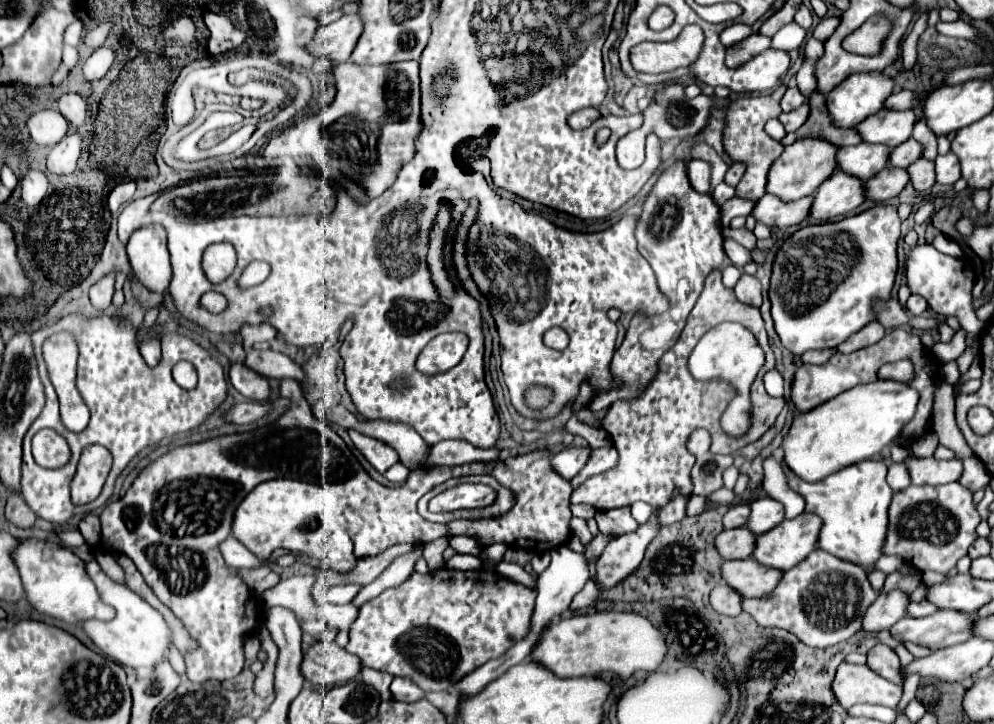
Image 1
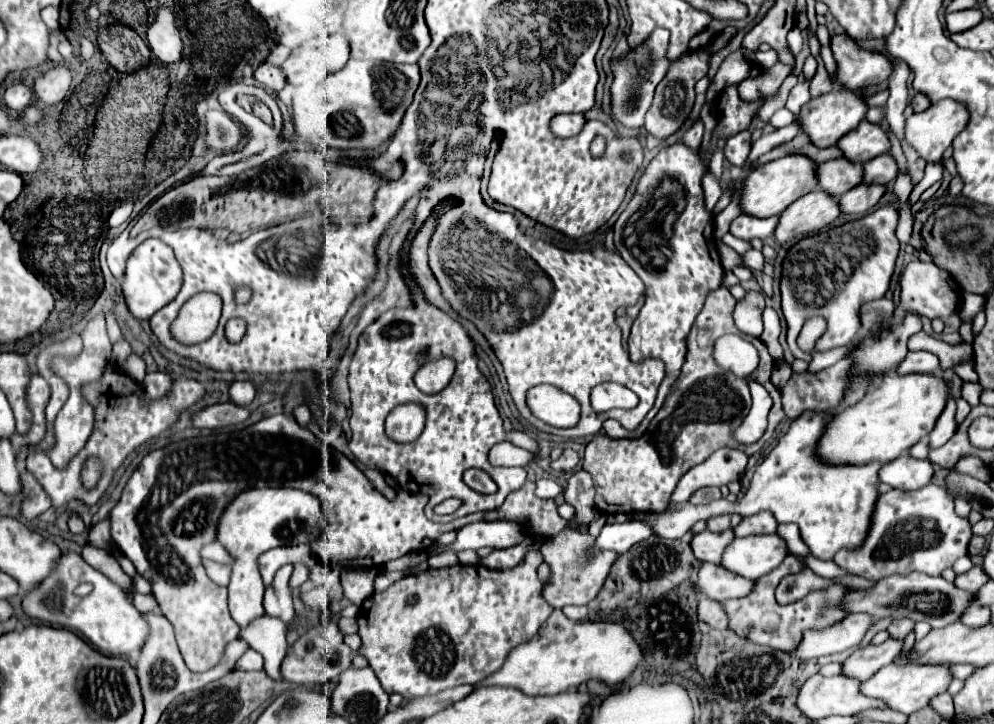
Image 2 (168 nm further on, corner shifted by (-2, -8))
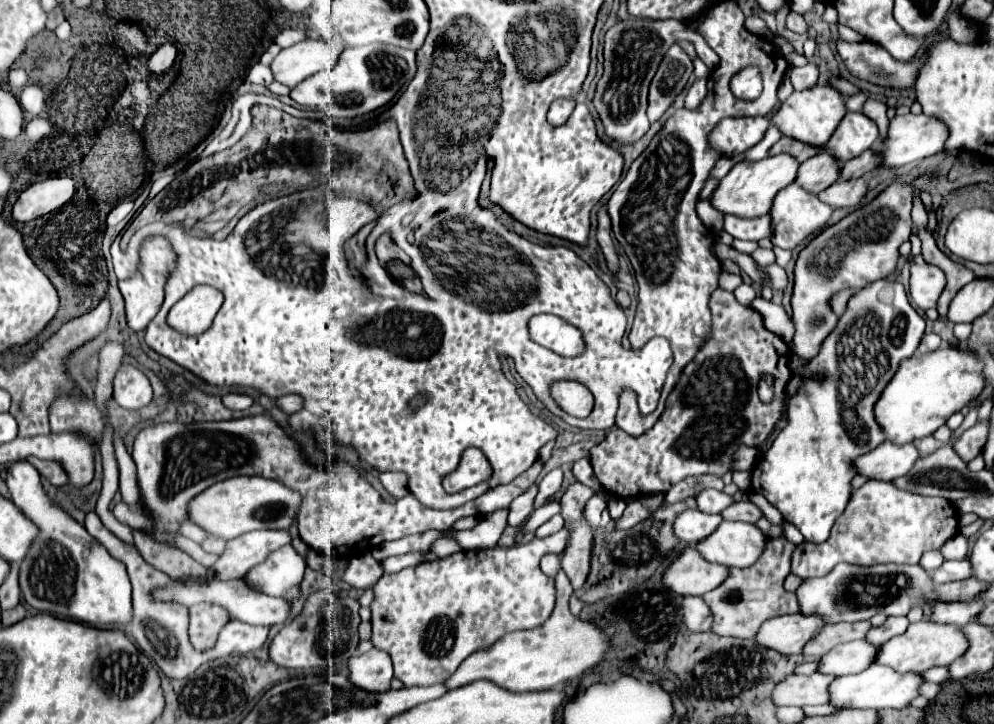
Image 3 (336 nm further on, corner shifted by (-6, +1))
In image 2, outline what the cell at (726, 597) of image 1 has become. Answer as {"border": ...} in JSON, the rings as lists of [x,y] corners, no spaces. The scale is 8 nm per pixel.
{"border":[[[706,596],[700,598],[700,602],[698,602],[698,620],[706,622],[708,626],[712,626],[716,630],[728,628],[728,620],[726,620],[726,612],[722,612],[722,604],[714,602]]]}

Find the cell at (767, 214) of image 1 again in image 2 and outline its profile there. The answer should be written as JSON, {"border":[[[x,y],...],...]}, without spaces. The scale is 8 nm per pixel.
{"border":[[[738,216],[732,226],[730,232],[742,240],[752,240],[752,238],[768,238],[774,236],[774,228],[778,226],[778,216],[772,218],[754,218],[754,216]]]}

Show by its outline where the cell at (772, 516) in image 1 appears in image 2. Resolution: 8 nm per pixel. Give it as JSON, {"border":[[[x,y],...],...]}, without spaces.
{"border":[[[758,512],[750,518],[744,518],[736,528],[734,534],[738,538],[742,536],[754,536],[754,534],[774,534],[778,528],[778,522],[774,520],[774,514],[770,512]]]}

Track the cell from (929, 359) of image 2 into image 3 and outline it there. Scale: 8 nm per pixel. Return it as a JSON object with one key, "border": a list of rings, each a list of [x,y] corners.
{"border":[[[930,333],[930,335],[922,337],[918,353],[930,353],[930,351],[936,351],[938,347],[942,347],[942,339],[936,333]]]}

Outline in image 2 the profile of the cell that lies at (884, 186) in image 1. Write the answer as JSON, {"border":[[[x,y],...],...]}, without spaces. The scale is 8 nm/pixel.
{"border":[[[860,184],[838,198],[844,214],[866,214],[872,210],[880,198],[886,194],[886,186],[880,184]]]}

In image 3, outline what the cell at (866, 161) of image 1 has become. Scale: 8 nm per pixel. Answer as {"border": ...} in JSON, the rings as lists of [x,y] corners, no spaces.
{"border":[[[826,151],[816,153],[814,157],[806,159],[798,167],[798,175],[794,183],[798,183],[804,191],[818,195],[826,187],[830,187],[840,175],[840,163]]]}

